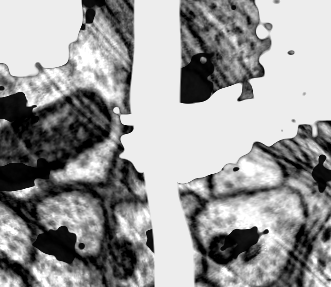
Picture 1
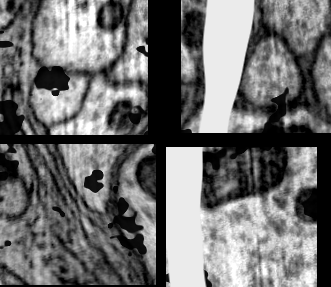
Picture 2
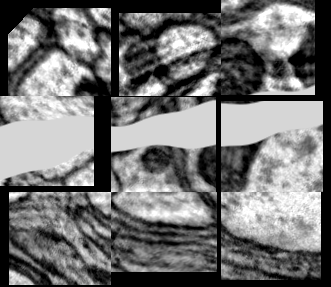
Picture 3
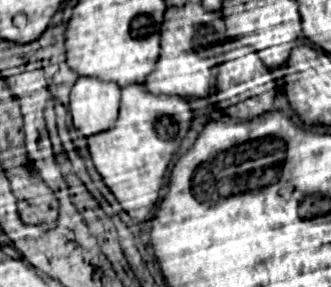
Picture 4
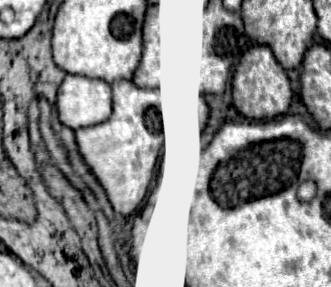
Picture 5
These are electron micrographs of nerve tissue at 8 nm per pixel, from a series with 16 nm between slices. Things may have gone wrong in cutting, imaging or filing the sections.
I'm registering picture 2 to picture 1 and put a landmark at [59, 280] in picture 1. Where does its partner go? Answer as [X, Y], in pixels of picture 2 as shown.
[300, 13]

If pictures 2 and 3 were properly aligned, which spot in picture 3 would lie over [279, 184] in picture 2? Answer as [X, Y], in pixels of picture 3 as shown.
[265, 69]

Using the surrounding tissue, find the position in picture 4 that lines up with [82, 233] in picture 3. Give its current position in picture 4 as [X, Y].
[43, 118]

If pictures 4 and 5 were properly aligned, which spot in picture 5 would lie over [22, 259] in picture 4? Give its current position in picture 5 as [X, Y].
[9, 253]

